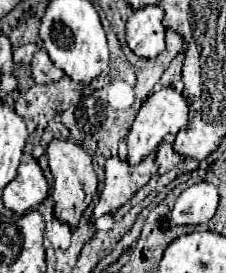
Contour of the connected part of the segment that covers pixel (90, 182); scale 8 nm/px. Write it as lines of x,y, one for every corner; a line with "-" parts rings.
51,141
47,147
47,159
53,173
53,201
55,201
55,217
69,227
77,227
85,207
91,203
95,191
97,191
97,175
93,171
93,163
89,153
81,145
69,143
69,141

